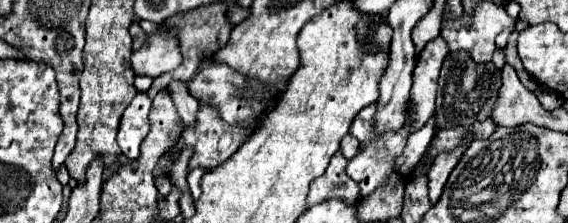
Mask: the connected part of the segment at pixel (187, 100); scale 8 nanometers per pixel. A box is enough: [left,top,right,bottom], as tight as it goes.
[168,79,198,125]

